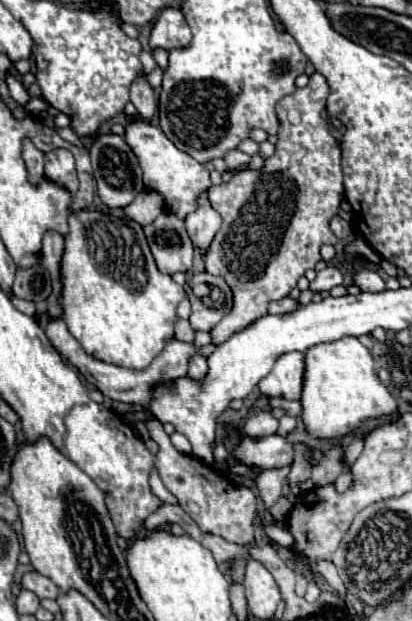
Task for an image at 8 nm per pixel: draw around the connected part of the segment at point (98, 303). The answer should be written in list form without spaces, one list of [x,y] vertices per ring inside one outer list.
[[[82,210],[72,214],[68,222],[70,232],[66,236],[66,250],[62,256],[62,320],[88,356],[122,368],[148,368],[164,346],[174,340],[174,324],[178,320],[176,308],[186,296],[184,288],[176,284],[170,274],[162,274],[158,270],[142,226],[134,220],[124,222],[110,214]]]

